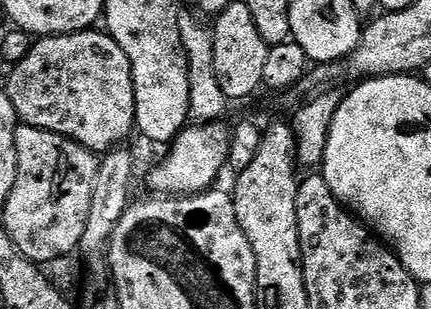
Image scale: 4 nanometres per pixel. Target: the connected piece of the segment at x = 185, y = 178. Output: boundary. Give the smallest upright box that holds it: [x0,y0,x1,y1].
[147,123,231,195]

